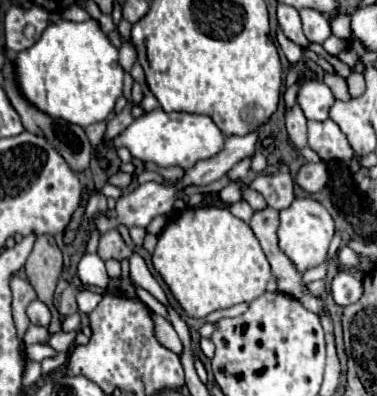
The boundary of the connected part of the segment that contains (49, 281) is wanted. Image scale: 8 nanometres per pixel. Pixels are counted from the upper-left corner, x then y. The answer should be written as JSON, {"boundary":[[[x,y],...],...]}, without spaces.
{"boundary":[[[42,234],[34,242],[34,250],[26,260],[26,276],[30,284],[34,286],[38,298],[50,308],[52,322],[50,322],[50,334],[62,332],[62,320],[58,310],[52,304],[52,294],[58,284],[58,278],[62,274],[62,252],[50,234]]]}

